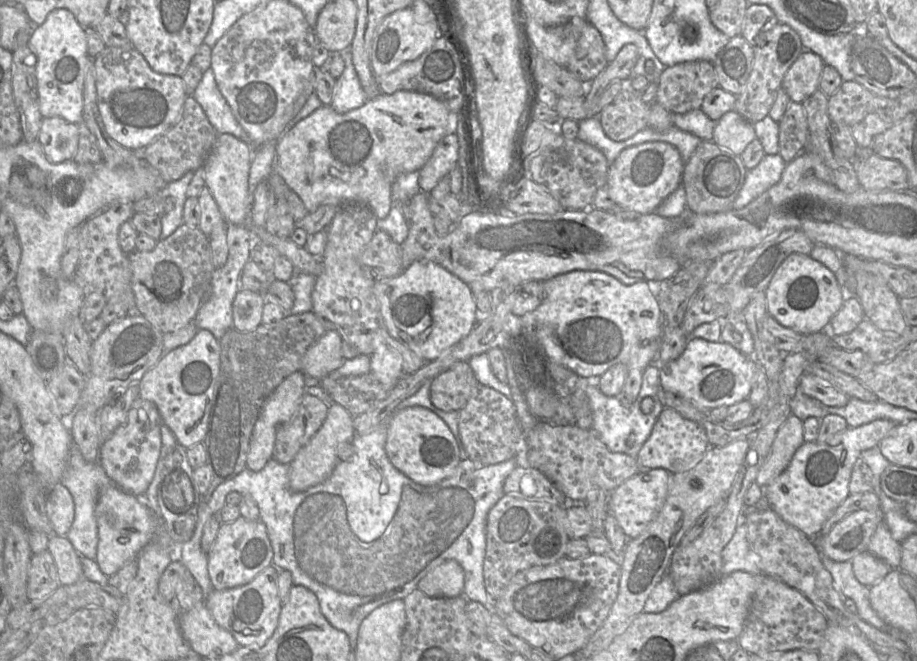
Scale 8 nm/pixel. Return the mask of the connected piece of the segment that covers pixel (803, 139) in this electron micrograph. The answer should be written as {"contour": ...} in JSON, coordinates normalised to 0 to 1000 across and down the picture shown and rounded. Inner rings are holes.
{"contour":[[[863,153],[848,189],[850,234],[859,247],[877,228],[882,212],[880,174],[875,156]]]}

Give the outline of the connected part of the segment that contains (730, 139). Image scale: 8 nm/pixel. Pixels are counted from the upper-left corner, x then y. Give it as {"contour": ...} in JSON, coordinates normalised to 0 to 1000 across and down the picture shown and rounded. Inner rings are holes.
{"contour":[[[800,166],[792,169],[780,185],[776,215],[786,225],[808,234],[822,210],[826,209],[821,188]]]}

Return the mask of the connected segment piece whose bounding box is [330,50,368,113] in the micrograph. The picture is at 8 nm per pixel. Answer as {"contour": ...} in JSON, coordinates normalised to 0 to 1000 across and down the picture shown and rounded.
{"contour":[[[382,77],[372,79],[376,103],[366,120],[360,160],[369,171],[377,171],[396,160],[400,150],[387,107]]]}

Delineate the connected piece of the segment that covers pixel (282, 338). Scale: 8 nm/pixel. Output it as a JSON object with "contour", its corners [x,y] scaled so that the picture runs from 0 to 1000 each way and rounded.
{"contour":[[[339,470],[315,474],[298,495],[285,490],[272,502],[250,498],[238,513],[241,526],[239,578],[228,604],[227,648],[220,669],[227,688],[226,702],[231,708],[231,726],[220,749],[221,759],[227,759],[238,734],[268,708],[275,654],[290,604],[310,573],[329,558],[335,530],[358,501],[368,501],[372,508],[372,534],[376,543],[393,537],[372,496]]]}

